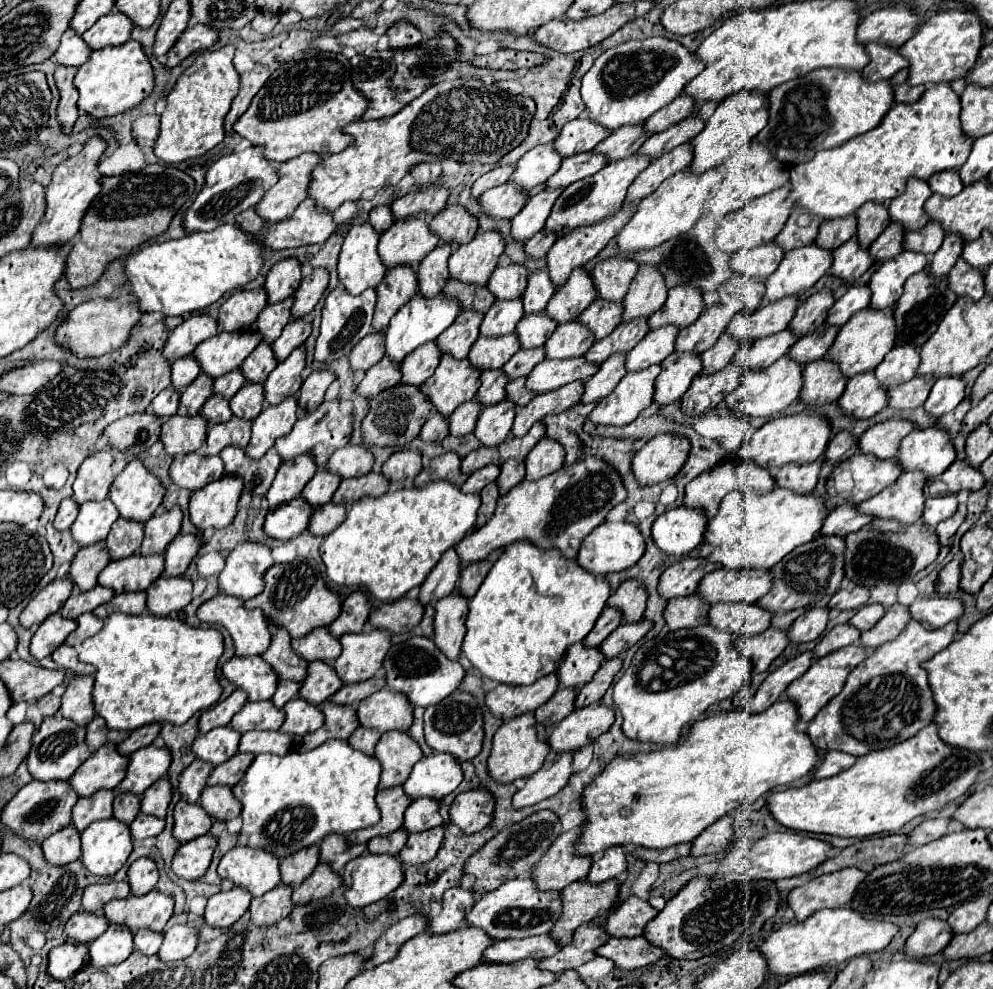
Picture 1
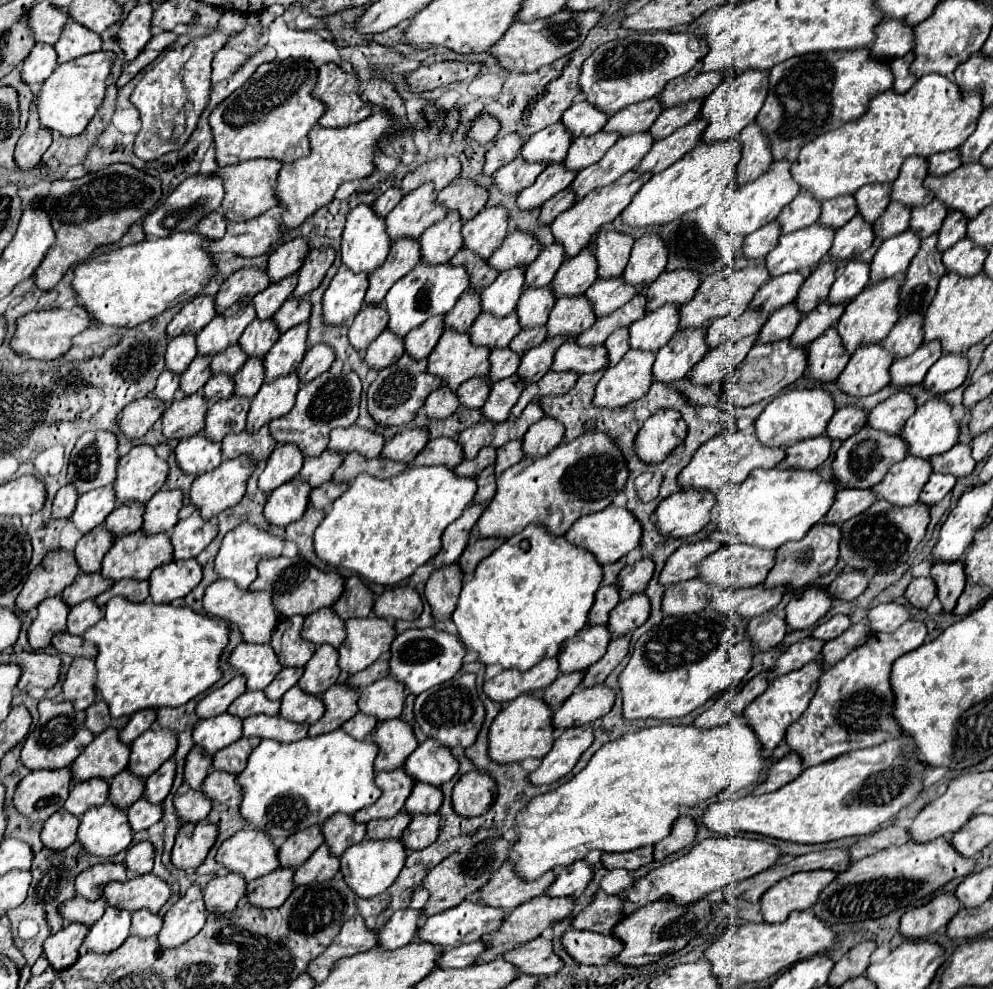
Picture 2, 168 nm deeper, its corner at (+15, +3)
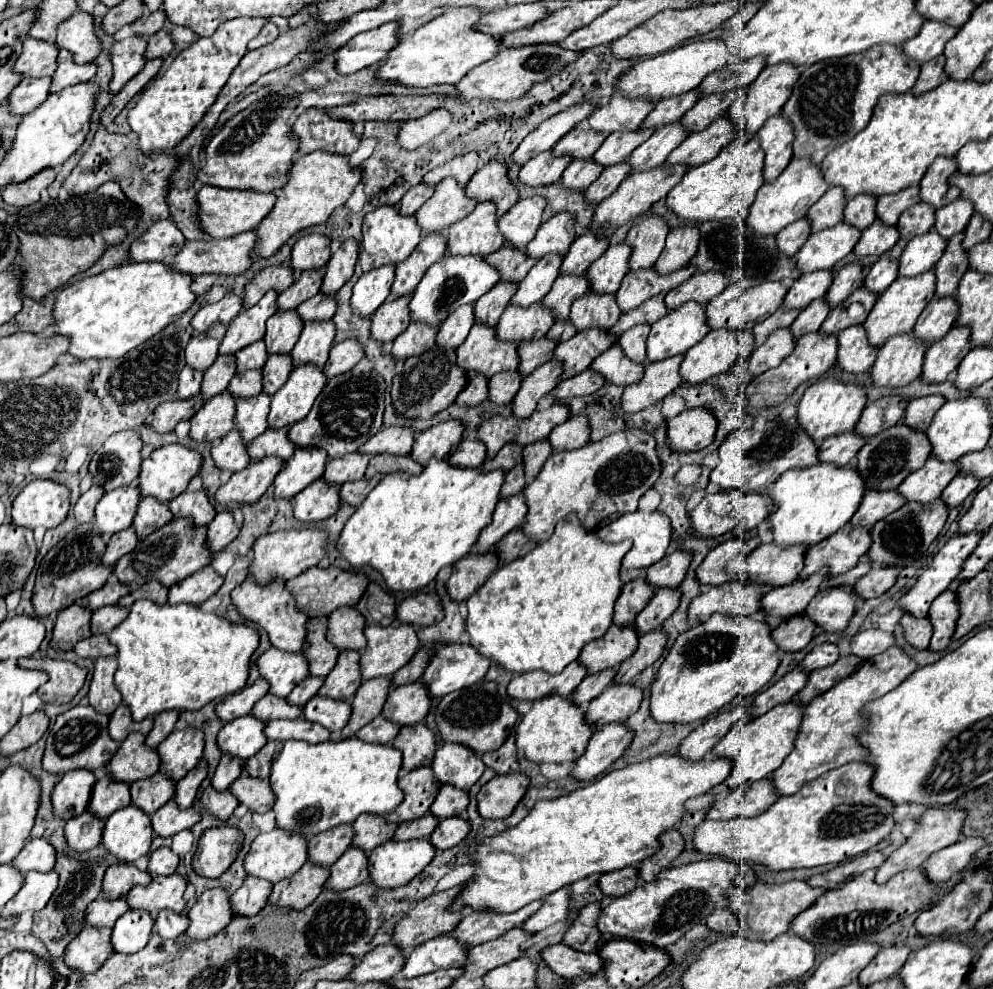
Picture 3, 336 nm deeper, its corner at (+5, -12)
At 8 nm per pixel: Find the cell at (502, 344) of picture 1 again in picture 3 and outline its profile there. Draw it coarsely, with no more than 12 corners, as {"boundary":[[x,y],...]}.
{"boundary":[[509,305],[495,327],[497,341],[545,337],[551,315],[539,307]]}

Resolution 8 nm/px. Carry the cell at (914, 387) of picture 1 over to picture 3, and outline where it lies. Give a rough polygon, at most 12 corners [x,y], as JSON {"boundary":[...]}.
{"boundary":[[951,329],[933,343],[923,361],[921,381],[943,383],[957,369],[967,331]]}

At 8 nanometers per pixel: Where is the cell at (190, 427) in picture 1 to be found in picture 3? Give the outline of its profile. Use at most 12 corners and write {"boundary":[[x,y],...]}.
{"boundary":[[215,395],[191,417],[193,441],[219,441],[233,429],[235,399]]}

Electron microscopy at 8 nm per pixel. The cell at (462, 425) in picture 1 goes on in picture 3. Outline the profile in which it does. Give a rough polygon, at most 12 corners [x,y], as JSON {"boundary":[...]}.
{"boundary":[[519,371],[489,379],[489,401],[507,405],[521,387]]}

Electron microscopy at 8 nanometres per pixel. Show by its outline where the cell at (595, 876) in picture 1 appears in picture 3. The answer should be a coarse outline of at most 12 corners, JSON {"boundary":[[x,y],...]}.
{"boundary":[[571,893],[547,895],[543,907],[523,923],[539,933],[557,921],[569,919]]}

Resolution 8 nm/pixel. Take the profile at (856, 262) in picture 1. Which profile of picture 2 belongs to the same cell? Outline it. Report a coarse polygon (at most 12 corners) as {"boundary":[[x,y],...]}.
{"boundary":[[859,214],[835,232],[831,256],[853,258],[875,240]]}

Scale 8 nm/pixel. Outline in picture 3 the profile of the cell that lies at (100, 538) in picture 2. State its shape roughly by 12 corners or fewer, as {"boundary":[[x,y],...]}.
{"boundary":[[133,527],[115,533],[101,557],[113,567],[137,545]]}

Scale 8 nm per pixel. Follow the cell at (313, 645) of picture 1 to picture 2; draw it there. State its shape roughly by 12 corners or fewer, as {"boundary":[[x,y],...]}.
{"boundary":[[333,608],[305,616],[303,638],[335,648],[345,640],[345,622]]}

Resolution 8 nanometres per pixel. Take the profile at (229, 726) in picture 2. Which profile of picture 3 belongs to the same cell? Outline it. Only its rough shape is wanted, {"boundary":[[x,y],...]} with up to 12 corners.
{"boundary":[[243,715],[223,725],[217,745],[245,761],[267,743],[263,721]]}

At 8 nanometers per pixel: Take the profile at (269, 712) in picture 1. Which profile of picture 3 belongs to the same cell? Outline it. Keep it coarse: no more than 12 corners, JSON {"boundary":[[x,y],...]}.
{"boundary":[[267,693],[251,715],[263,723],[271,719],[297,719],[303,707]]}

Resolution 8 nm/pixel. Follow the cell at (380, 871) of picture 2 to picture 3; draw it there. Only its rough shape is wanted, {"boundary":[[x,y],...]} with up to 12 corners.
{"boundary":[[427,839],[387,841],[369,855],[377,889],[405,887],[433,859]]}

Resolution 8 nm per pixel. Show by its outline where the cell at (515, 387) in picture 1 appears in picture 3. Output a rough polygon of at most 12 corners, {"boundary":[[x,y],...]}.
{"boundary":[[581,331],[555,347],[561,381],[581,373],[613,343],[607,331]]}

